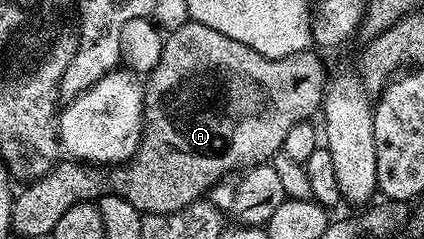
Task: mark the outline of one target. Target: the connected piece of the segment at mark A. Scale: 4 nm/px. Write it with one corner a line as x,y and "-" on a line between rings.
191,20
186,24
182,24
182,28
167,31
166,37
163,39
160,63
150,73
150,77
147,79
149,82
146,82
144,89
144,132
140,139
140,146
136,149
136,155
127,163
126,169
128,171
125,172
124,179
120,182
119,193
127,198
130,204
137,206
144,214
178,212
192,202
201,201
207,195
204,193
227,170
236,170
239,166
244,166
243,168
258,166
267,163
276,154
281,153
286,135
290,133
290,128
294,128
294,124
299,122
309,121
313,117
311,114
315,110
317,113
321,109
324,100
324,89
328,86
330,70
324,67
323,60
315,52
317,53
315,49
309,48
300,50
296,54
288,54
284,58
267,58
246,44
242,44
238,40
230,40
230,36
226,36
222,32
214,32
214,28

